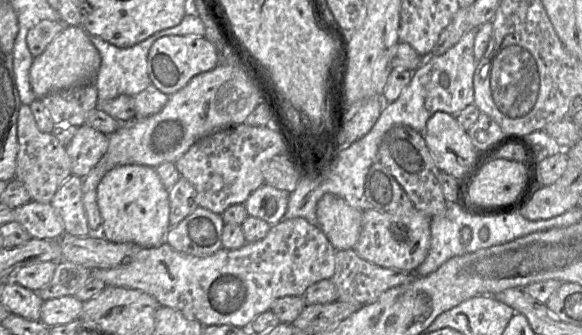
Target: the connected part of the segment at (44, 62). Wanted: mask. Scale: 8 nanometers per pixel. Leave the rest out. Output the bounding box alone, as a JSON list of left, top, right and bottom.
[29,26,101,98]

